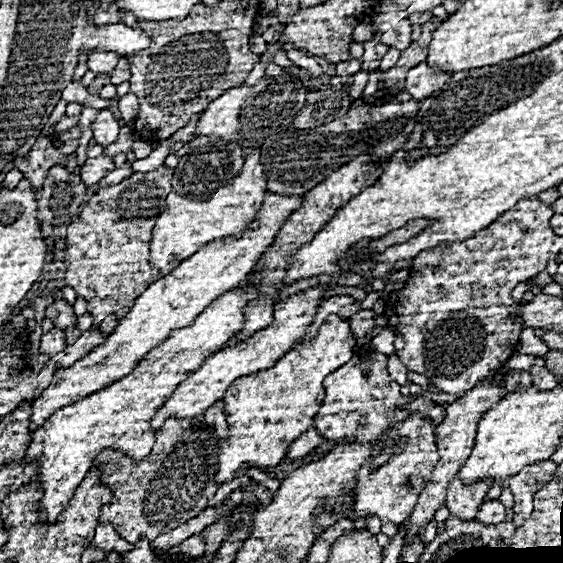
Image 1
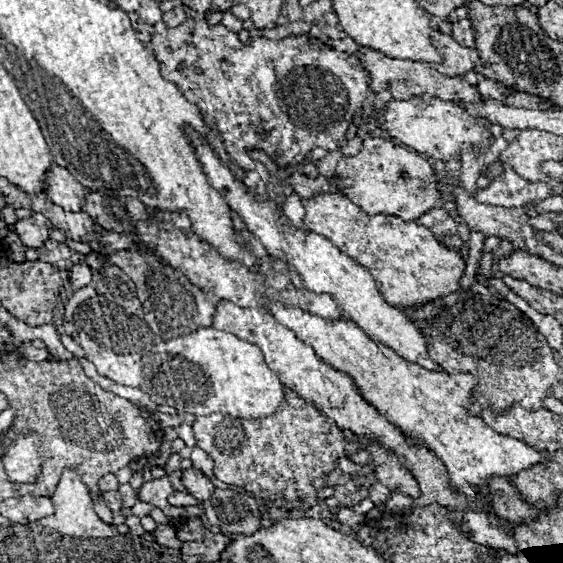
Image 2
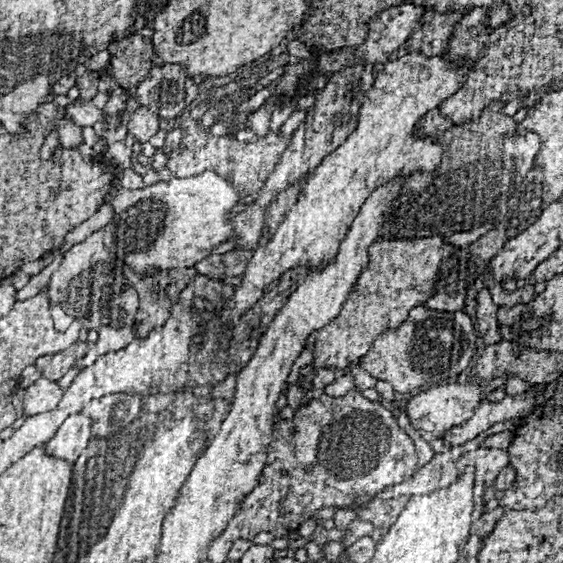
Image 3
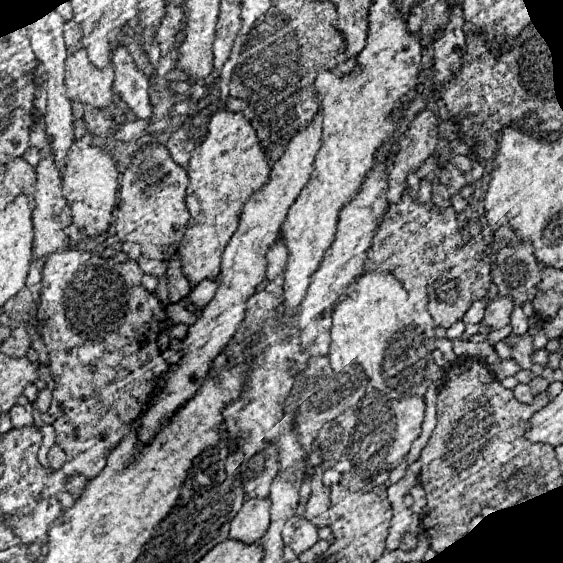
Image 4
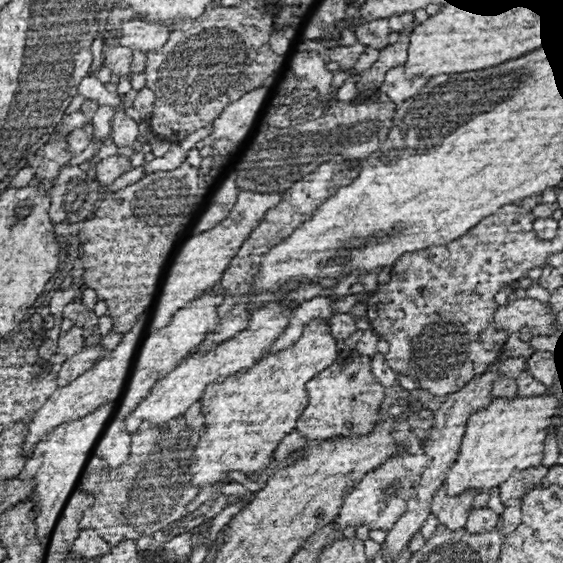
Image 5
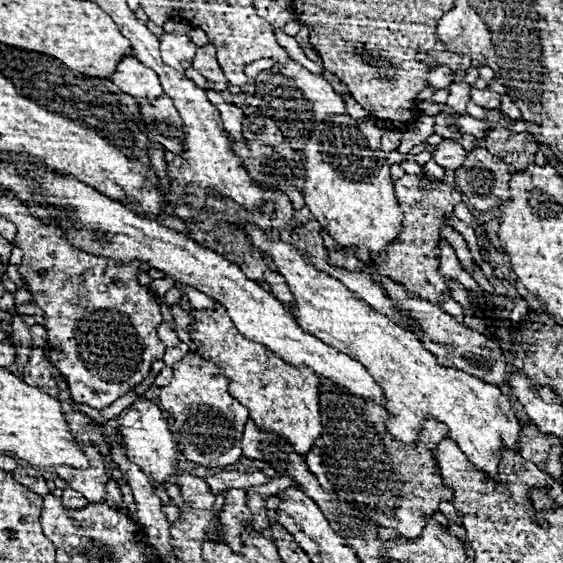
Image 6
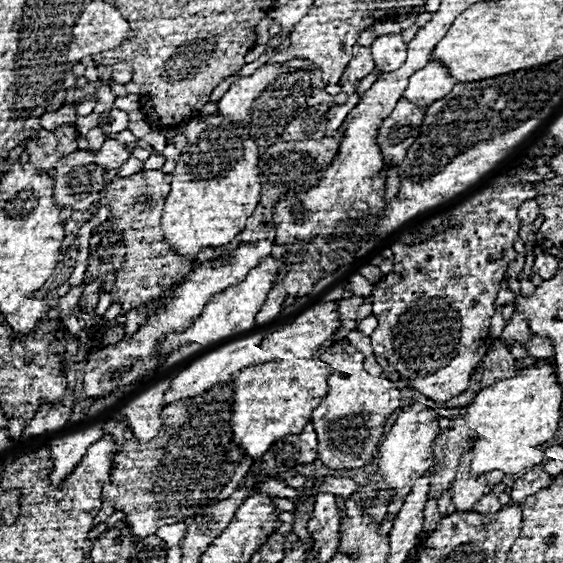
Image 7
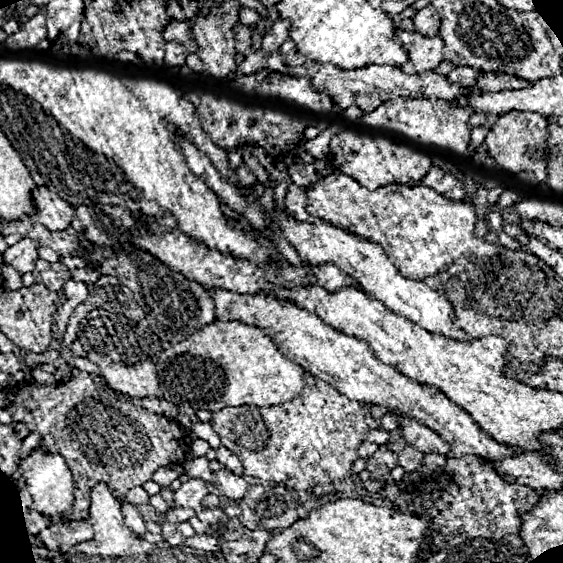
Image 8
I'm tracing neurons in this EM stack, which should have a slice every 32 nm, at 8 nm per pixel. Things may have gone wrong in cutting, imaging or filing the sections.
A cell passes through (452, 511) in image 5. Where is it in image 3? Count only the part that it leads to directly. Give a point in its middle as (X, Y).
(489, 463)

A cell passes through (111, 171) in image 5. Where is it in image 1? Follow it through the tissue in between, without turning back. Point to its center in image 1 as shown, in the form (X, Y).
(95, 169)

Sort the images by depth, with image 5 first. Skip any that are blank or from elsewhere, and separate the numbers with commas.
5, 1, 8, 2, 4, 7, 6, 3

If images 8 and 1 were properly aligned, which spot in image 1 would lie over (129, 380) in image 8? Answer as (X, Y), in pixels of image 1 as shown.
(228, 105)

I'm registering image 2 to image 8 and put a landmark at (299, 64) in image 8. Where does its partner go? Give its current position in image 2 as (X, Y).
(339, 39)

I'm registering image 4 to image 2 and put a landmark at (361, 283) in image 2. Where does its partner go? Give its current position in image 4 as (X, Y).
(260, 205)

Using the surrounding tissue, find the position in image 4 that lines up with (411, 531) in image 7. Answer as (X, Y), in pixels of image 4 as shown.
(52, 121)

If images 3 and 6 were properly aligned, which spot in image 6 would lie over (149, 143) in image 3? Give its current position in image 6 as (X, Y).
(428, 158)

